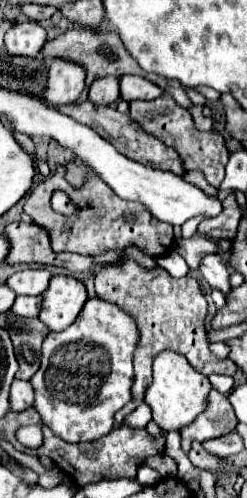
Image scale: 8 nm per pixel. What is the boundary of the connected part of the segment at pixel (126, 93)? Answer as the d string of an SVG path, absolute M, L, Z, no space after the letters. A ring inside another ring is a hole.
M121 76L119 80L119 86L121 86L121 98L131 102L131 100L155 100L163 94L163 90L141 78L141 76Z

